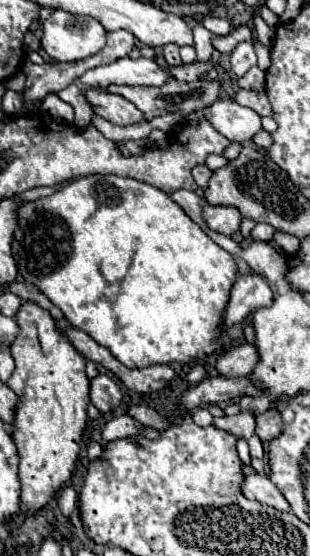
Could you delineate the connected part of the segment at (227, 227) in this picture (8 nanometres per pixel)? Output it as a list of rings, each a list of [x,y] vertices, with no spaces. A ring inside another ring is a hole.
[[[213,205],[203,207],[203,217],[209,229],[225,233],[225,235],[233,235],[235,231],[239,231],[239,225],[243,219],[237,207],[213,207]]]

